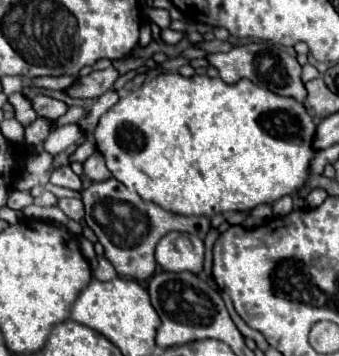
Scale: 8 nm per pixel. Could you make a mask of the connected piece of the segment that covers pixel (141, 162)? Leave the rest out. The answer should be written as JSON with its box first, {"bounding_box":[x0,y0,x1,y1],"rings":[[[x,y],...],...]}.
{"bounding_box":[92,73,316,217],"rings":[[[162,73],[162,75],[154,77],[152,81],[144,83],[142,87],[124,95],[110,111],[106,111],[100,117],[92,135],[94,135],[94,141],[96,141],[96,149],[104,155],[112,177],[116,177],[130,191],[138,193],[144,201],[152,201],[152,203],[160,205],[162,209],[168,209],[168,211],[180,213],[180,215],[212,217],[216,213],[226,213],[226,211],[242,211],[242,213],[252,211],[254,207],[258,207],[262,203],[272,205],[280,197],[290,195],[290,193],[304,187],[304,183],[310,175],[310,161],[316,155],[316,149],[312,147],[312,141],[314,141],[314,135],[316,135],[316,119],[312,115],[308,115],[308,109],[300,101],[296,101],[294,97],[276,95],[276,93],[264,89],[264,87],[254,85],[248,79],[240,79],[234,85],[228,85],[220,77],[210,79],[210,77],[194,75],[194,77],[188,79],[188,77],[182,77],[178,73]]]}

